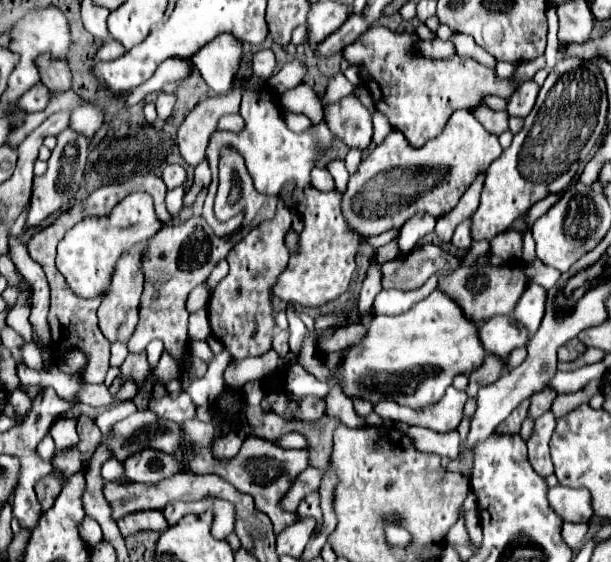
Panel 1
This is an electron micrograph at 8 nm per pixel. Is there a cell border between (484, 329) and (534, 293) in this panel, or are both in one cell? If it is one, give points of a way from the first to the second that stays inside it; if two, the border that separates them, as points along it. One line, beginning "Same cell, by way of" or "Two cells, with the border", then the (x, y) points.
Two cells, with the border (512, 315), (512, 319), (515, 319), (515, 322), (518, 323), (518, 325), (524, 326), (527, 329), (527, 332), (529, 333), (530, 337)

